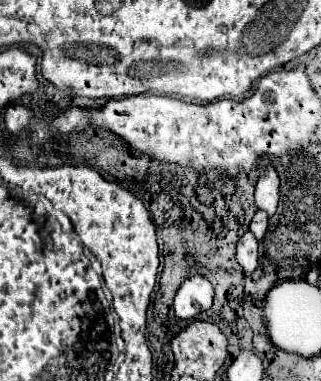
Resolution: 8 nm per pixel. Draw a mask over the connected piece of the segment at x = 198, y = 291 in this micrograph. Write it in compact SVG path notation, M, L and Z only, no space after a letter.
M193 275L185 279L173 301L175 315L183 321L195 319L201 311L207 311L211 305L213 305L213 285L203 275Z

